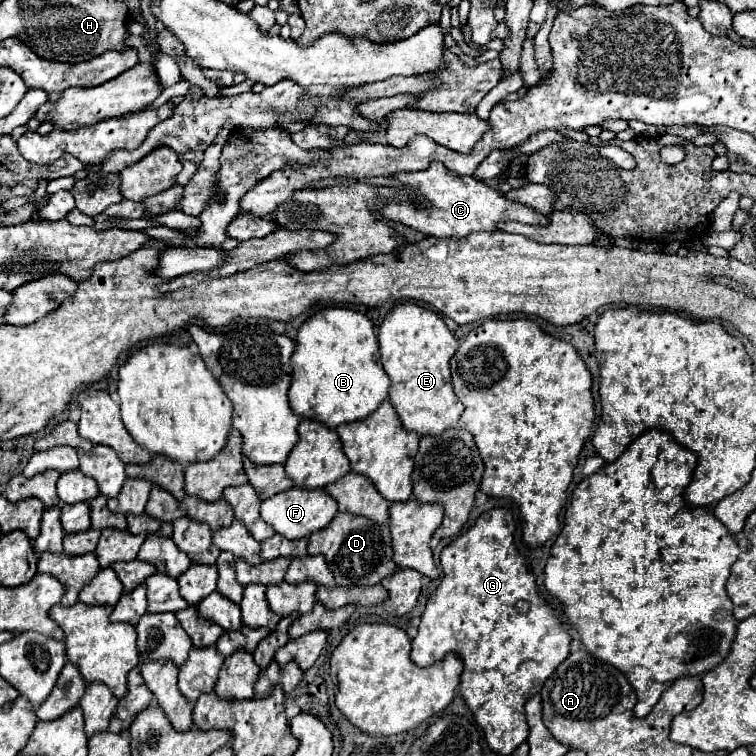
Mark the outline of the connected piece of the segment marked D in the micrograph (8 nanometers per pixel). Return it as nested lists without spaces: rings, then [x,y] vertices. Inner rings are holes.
[[[337,513],[333,521],[309,537],[309,555],[325,555],[337,585],[377,585],[397,571],[391,551],[389,525],[377,525],[361,515]]]

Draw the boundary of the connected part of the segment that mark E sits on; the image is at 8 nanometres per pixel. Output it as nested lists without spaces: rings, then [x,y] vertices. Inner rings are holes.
[[[401,303],[401,305],[395,305],[385,315],[379,327],[379,353],[381,353],[381,363],[391,379],[391,389],[389,389],[391,405],[395,407],[401,419],[401,425],[407,431],[415,431],[419,435],[437,435],[449,427],[459,425],[459,417],[465,407],[461,405],[461,401],[457,401],[453,393],[451,373],[449,373],[449,361],[457,351],[457,345],[459,343],[453,337],[453,333],[447,329],[445,321],[431,309],[419,307],[415,303]]]

